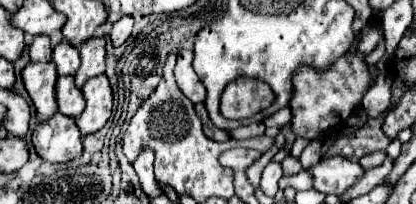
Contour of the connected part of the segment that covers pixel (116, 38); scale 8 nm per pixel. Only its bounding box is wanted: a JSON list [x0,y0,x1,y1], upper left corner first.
[109,16,133,46]

